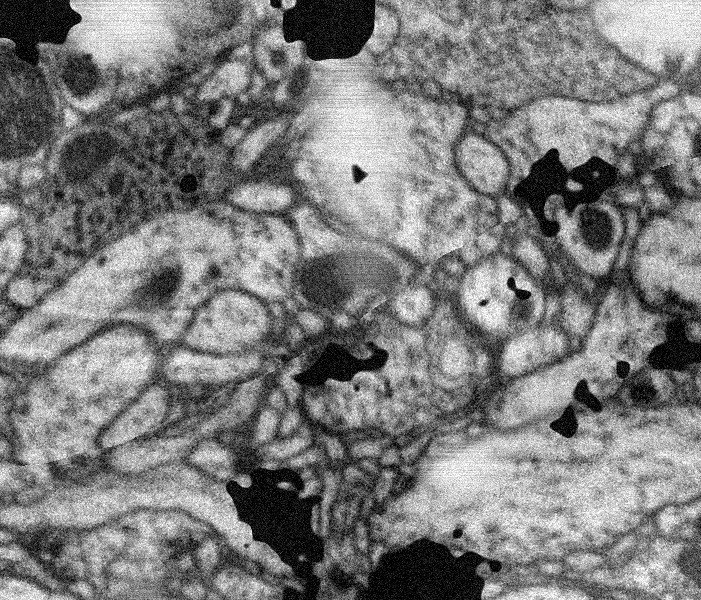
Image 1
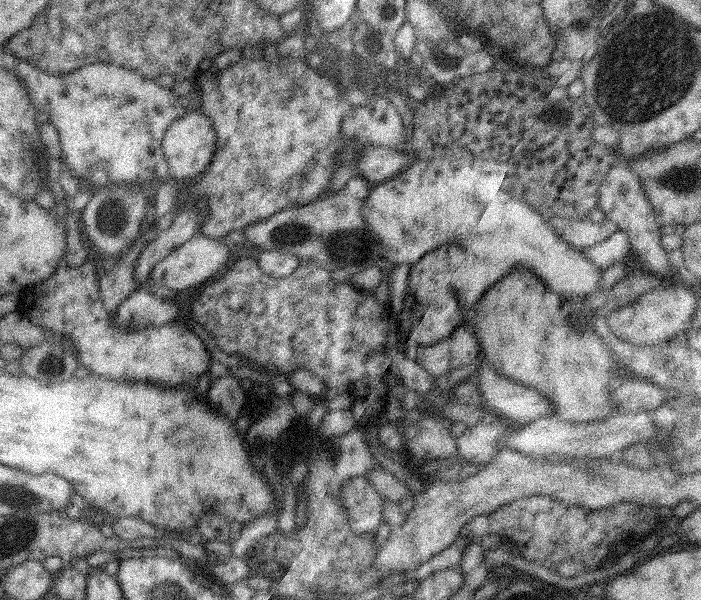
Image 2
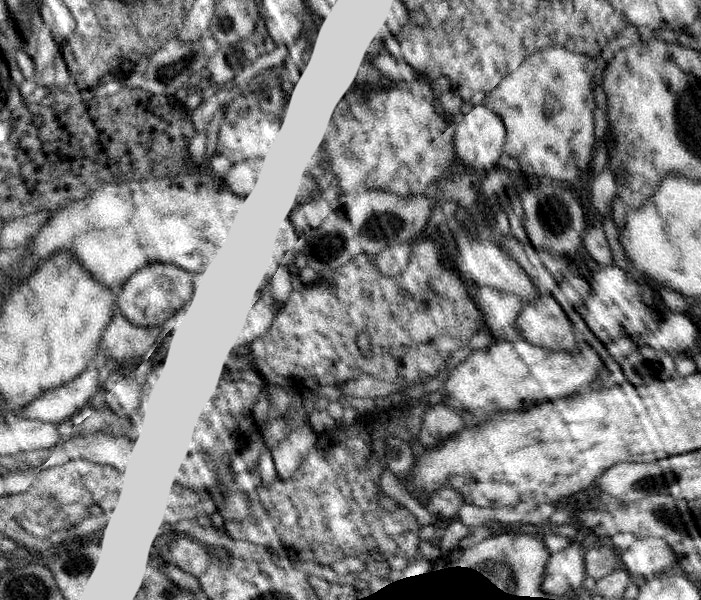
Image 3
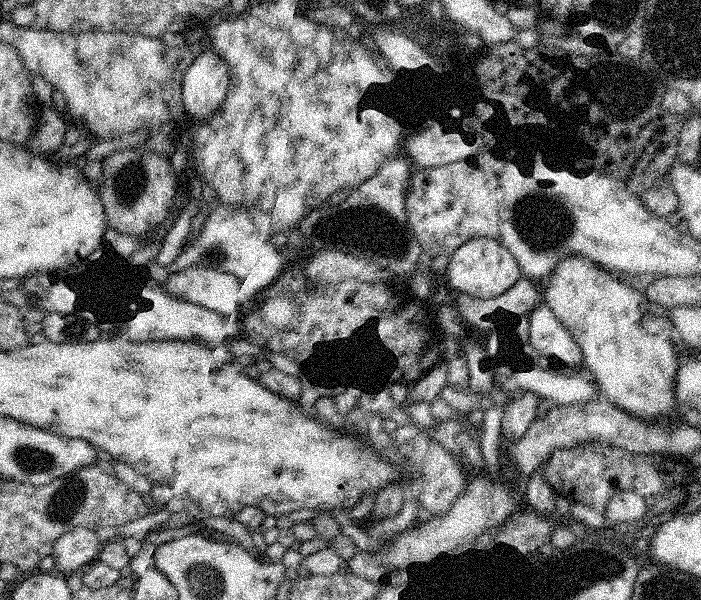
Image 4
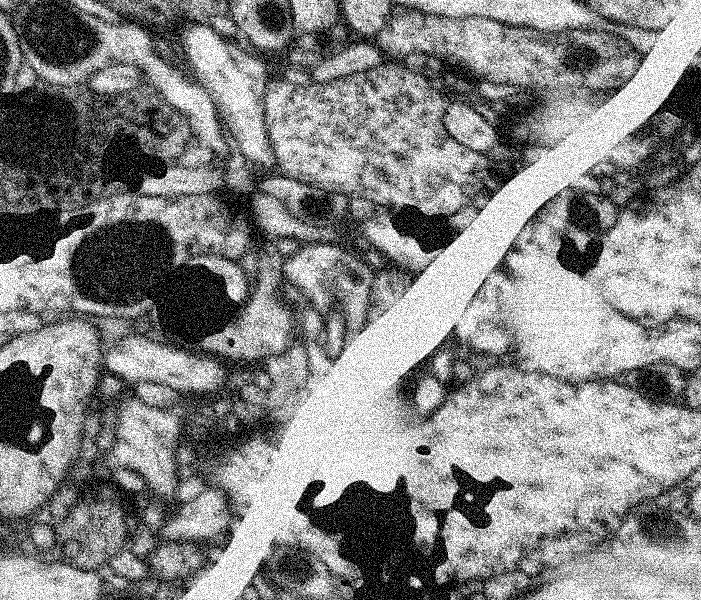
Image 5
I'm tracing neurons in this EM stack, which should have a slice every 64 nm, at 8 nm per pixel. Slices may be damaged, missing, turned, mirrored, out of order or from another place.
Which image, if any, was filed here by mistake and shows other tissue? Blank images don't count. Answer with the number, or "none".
none

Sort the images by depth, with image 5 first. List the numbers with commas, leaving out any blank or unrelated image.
5, 4, 1, 2, 3

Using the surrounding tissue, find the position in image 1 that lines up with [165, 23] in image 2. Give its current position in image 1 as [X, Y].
[483, 56]

